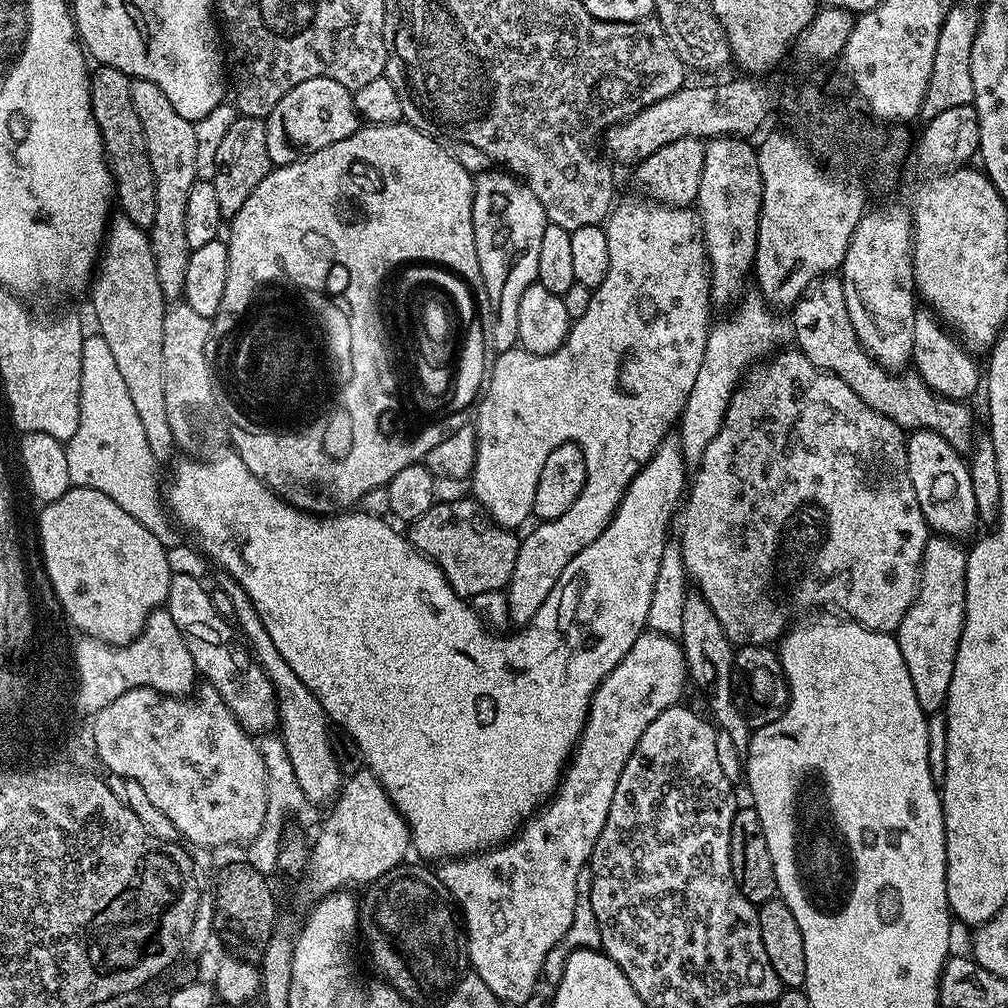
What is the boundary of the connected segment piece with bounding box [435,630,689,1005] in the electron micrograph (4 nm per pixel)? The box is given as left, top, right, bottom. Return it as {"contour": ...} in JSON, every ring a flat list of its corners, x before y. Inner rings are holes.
{"contour":[[651,630,638,636,626,658,614,666,612,673,592,695,588,719,584,721,580,739,564,769,560,787,543,805,542,811,525,820,511,840,483,852,473,852,471,856,449,858,435,869,436,877,442,886,446,886,462,913,468,938,466,960,471,971,476,972,505,1005,524,1004,535,994,536,982,552,947,571,930,576,920,576,891,580,888,580,875,583,872,585,875,598,834,602,834,602,826,606,826,606,814,610,814,610,802,614,802,618,778,622,778,622,770,650,722,668,707,681,703,684,680,688,679,688,667,679,639]]}

